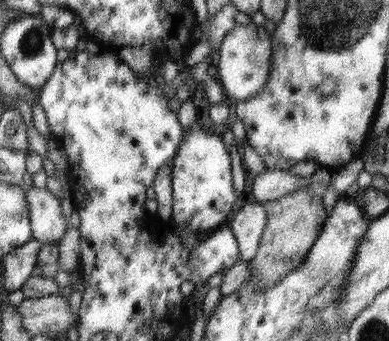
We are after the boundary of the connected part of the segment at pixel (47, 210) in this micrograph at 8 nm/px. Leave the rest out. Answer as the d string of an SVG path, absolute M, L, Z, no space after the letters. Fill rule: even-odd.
M26 188L28 211L34 238L43 243L56 243L66 232L68 220L62 216L62 206L47 188Z

